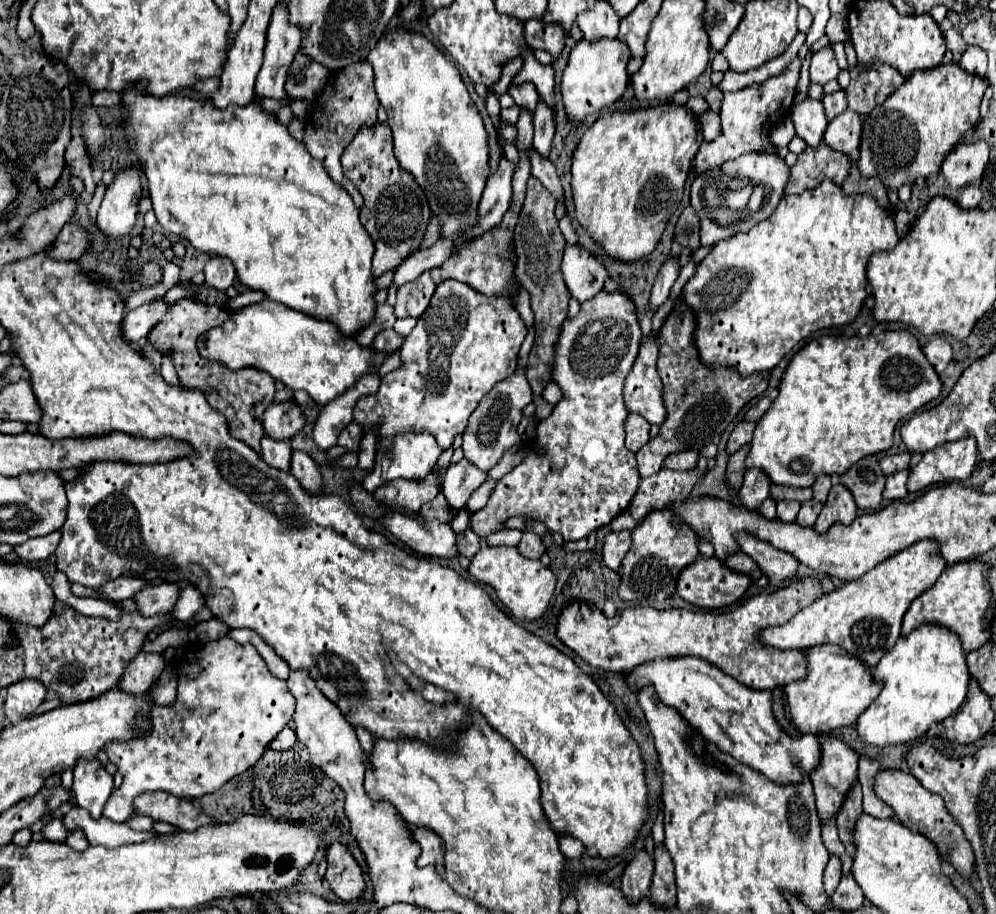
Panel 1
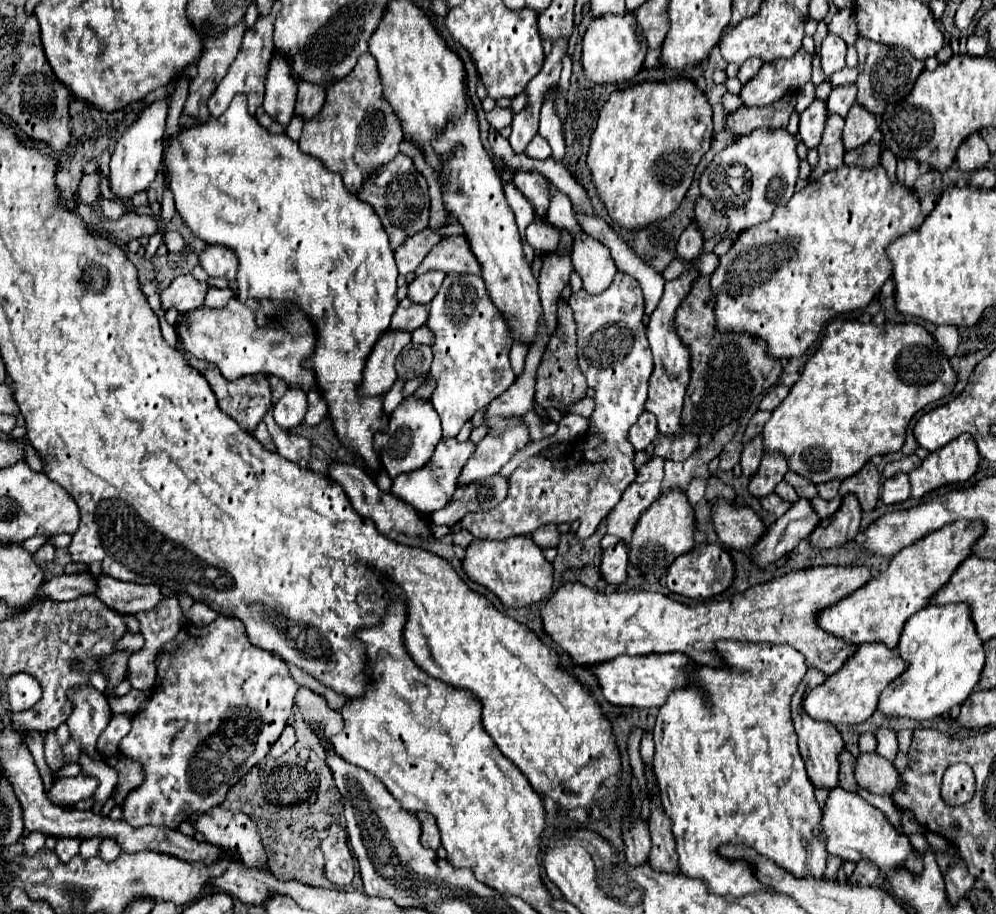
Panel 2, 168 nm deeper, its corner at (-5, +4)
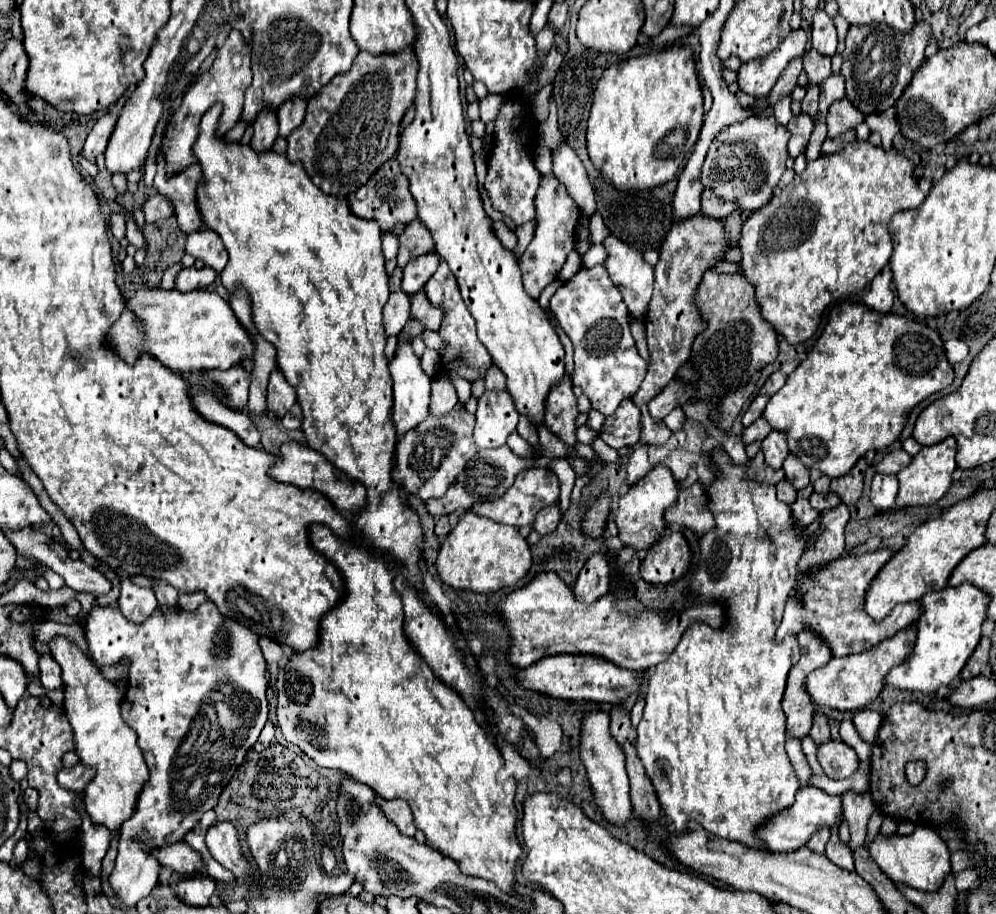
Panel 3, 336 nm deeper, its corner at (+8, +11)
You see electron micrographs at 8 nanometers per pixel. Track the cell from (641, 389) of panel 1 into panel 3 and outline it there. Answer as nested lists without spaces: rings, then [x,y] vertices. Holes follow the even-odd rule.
[[[703,214],[683,218],[671,226],[671,232],[667,232],[667,240],[661,244],[659,262],[655,264],[655,288],[649,302],[649,312],[645,316],[651,364],[645,380],[641,382],[641,388],[633,396],[637,406],[649,404],[671,382],[679,366],[689,360],[691,340],[703,332],[703,316],[695,308],[695,288],[699,286],[703,272],[725,260],[729,246],[731,244],[723,222]]]

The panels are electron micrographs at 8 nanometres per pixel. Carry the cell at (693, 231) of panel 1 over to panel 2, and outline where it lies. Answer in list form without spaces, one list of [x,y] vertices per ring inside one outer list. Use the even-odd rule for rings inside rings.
[[[700,197],[694,207],[694,221],[700,227],[704,239],[714,239],[716,235],[726,233],[726,217],[716,213],[708,199]]]

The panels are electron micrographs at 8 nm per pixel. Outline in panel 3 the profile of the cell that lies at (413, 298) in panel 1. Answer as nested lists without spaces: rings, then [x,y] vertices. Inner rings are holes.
[[[429,252],[427,256],[419,256],[411,260],[411,264],[403,268],[403,292],[407,292],[409,296],[417,294],[425,286],[425,282],[433,276],[437,264],[439,264],[437,252]]]

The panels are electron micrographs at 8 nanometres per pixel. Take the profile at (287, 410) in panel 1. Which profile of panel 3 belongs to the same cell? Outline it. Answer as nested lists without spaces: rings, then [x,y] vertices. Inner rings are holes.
[[[279,370],[271,372],[269,390],[267,390],[267,410],[281,420],[295,402],[297,402],[295,388],[285,380],[285,376]]]

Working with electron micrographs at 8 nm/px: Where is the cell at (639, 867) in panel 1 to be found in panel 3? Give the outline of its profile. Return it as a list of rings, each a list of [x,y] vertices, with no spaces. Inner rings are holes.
[[[591,710],[585,712],[581,722],[581,744],[579,744],[581,760],[587,768],[589,782],[593,786],[595,802],[601,808],[603,816],[611,824],[623,824],[627,822],[631,814],[631,802],[629,802],[629,780],[625,772],[625,756],[619,748],[617,740],[609,732],[609,712],[603,710]]]

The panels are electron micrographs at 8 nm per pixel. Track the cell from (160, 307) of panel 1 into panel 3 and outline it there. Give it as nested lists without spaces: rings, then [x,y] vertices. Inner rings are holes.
[[[183,268],[177,274],[177,290],[179,292],[191,292],[191,290],[205,290],[213,284],[217,272],[213,268]]]

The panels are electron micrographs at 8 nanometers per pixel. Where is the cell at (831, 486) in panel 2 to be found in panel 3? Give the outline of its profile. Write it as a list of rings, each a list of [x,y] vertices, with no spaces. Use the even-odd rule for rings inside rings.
[[[817,468],[811,470],[811,484],[815,488],[815,492],[829,492],[829,476],[821,474]]]

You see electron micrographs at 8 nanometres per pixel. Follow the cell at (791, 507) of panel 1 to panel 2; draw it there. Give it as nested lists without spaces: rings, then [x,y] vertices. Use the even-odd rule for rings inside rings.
[[[782,481],[782,483],[778,483],[776,485],[776,489],[774,489],[774,493],[778,493],[782,499],[786,499],[788,503],[796,503],[798,501],[798,495],[796,495],[796,491],[786,483],[786,481]]]

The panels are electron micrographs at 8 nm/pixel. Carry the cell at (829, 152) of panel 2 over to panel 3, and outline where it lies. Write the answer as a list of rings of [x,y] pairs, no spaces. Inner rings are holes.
[[[813,48],[805,52],[805,58],[803,58],[803,68],[809,76],[809,86],[813,84],[821,84],[831,72],[831,58],[829,56],[823,56],[819,52],[815,52]]]

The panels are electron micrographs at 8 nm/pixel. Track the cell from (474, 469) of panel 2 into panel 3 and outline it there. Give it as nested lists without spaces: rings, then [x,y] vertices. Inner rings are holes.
[[[485,390],[477,404],[475,444],[483,448],[497,448],[507,442],[507,436],[517,428],[519,414],[513,400],[503,390]]]

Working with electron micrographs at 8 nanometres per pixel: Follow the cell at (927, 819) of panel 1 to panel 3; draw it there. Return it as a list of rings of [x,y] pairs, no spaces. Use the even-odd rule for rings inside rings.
[[[829,740],[817,748],[817,760],[829,778],[849,778],[857,770],[857,754],[841,740]]]

